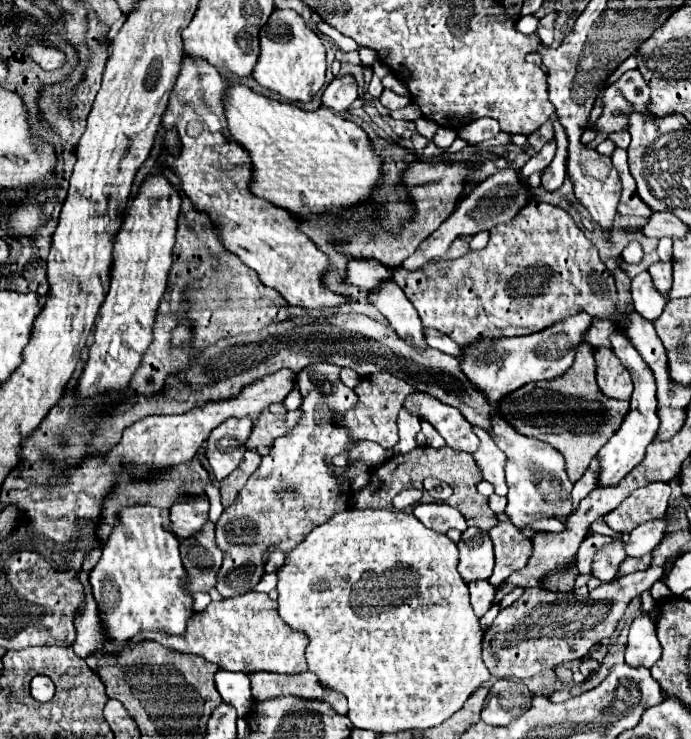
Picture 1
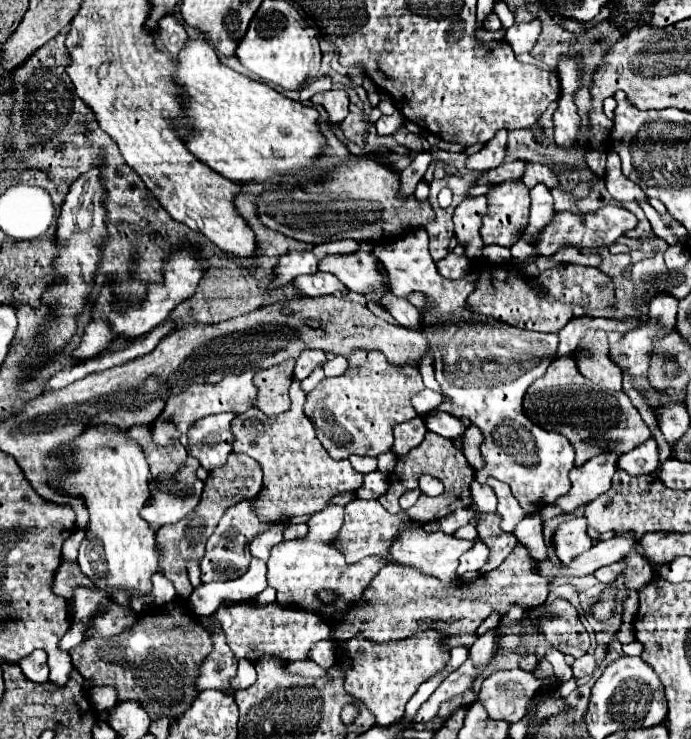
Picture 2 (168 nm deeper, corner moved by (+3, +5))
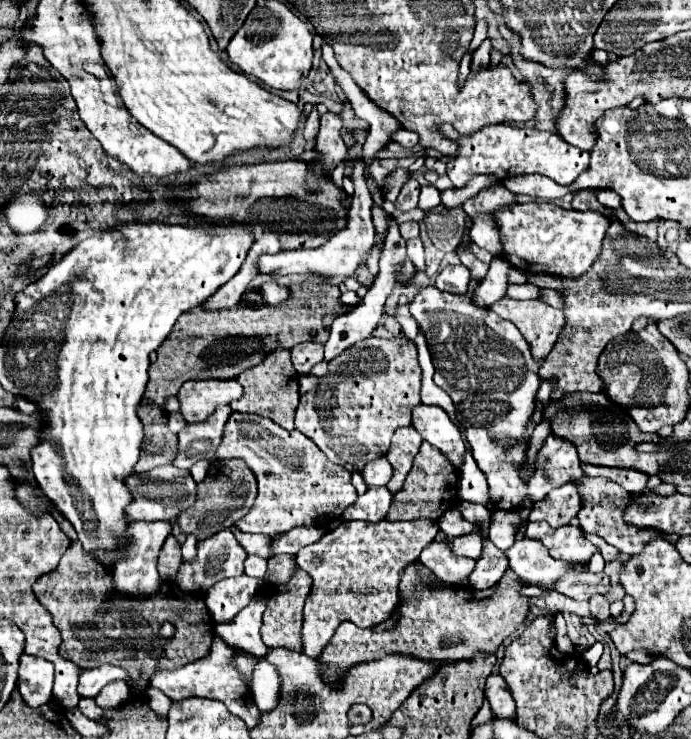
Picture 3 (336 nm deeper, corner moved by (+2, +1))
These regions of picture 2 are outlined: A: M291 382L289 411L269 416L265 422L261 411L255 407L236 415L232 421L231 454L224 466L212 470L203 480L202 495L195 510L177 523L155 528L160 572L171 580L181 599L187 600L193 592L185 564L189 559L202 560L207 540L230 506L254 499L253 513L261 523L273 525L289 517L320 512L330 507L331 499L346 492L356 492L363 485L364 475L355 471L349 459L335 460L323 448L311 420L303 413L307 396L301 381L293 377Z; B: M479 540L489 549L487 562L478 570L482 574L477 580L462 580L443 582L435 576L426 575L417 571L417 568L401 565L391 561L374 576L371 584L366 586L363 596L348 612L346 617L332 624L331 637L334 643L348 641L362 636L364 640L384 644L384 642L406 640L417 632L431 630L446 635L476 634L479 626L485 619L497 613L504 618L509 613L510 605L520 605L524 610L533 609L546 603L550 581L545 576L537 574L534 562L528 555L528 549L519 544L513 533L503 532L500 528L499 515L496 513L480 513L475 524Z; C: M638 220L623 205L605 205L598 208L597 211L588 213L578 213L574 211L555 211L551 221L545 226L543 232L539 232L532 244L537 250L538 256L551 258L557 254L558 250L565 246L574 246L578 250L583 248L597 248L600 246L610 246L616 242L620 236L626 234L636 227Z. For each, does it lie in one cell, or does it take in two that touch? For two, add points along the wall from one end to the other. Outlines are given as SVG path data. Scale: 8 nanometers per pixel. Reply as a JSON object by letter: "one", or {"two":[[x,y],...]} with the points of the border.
{"A":{"two":[[231,451],[252,457],[260,466],[262,483],[255,499]]},"B":{"two":[[518,543],[497,567],[486,571],[482,575]]},"C":"one"}

